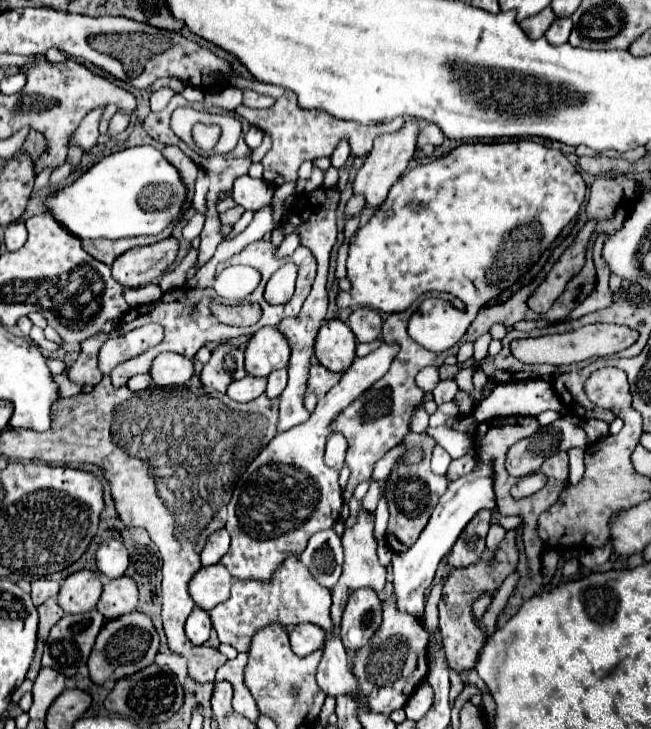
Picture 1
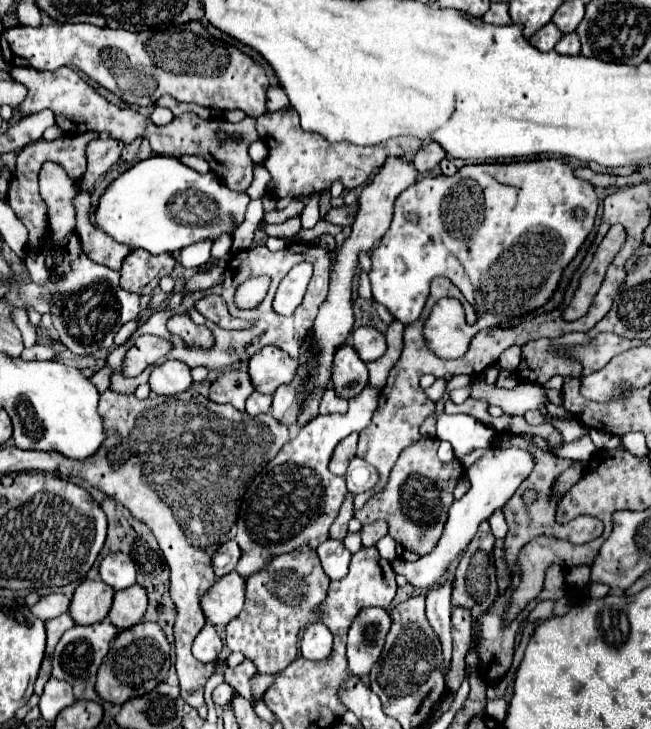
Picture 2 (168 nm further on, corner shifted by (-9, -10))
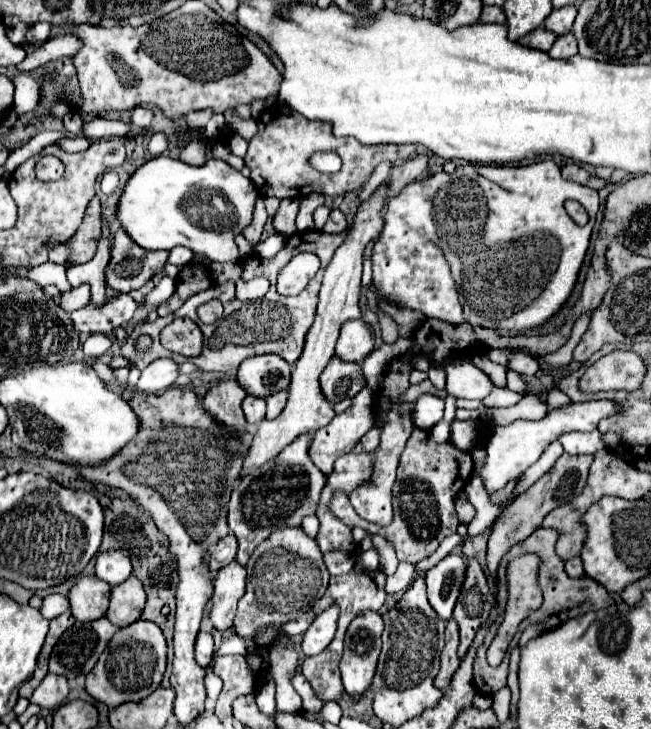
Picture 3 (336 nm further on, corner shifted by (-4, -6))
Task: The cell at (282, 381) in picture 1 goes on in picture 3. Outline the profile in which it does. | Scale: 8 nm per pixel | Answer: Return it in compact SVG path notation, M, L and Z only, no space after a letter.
M279 390L279 392L271 394L267 398L267 420L277 418L277 414L285 408L285 402L287 402L287 390Z

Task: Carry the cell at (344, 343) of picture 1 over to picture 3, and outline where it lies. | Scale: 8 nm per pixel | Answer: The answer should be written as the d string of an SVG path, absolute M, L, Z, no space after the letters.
M337 356L327 364L321 374L323 394L331 404L341 402L345 398L353 398L361 386L365 384L365 376L359 364L355 362L341 362Z

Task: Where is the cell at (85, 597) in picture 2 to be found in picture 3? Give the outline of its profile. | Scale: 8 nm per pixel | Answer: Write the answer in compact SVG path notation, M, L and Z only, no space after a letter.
M85 576L69 590L71 614L77 622L93 622L105 616L109 608L111 586L97 576Z

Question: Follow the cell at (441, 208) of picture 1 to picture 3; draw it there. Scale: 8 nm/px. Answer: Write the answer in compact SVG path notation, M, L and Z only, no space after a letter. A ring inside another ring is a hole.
M551 160L529 166L469 164L459 166L453 174L433 174L425 180L411 182L399 194L389 198L385 228L375 242L371 256L373 286L393 306L419 310L429 318L441 318L451 324L469 322L473 326L505 328L511 332L545 324L563 306L573 290L577 272L589 248L597 210L597 190L563 180L559 166ZM569 198L587 208L587 226L577 226L567 216L563 202Z

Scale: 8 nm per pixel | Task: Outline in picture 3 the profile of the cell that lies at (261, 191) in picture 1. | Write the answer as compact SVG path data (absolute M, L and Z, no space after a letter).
M161 154L133 172L117 202L115 216L127 236L145 250L187 246L225 264L239 258L235 236L251 222L257 196L253 182L223 160L211 158L203 166L189 166Z

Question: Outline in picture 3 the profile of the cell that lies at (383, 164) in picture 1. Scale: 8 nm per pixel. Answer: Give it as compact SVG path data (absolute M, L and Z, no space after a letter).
M383 182L375 194L363 202L355 214L353 224L347 230L345 242L335 250L329 266L325 268L325 276L323 276L323 286L321 286L321 294L319 294L319 306L317 306L317 314L315 314L315 322L311 324L311 328L307 330L305 336L305 346L303 346L303 354L299 356L299 360L293 366L293 374L291 374L291 384L289 384L289 400L287 406L283 408L283 412L273 420L273 422L263 422L259 426L259 430L255 432L255 438L251 442L249 454L243 462L243 474L247 472L249 466L261 466L263 462L275 458L287 444L291 444L297 436L305 434L305 432L315 432L323 426L327 426L335 412L329 404L329 400L325 398L321 384L319 384L319 376L325 370L325 366L329 364L329 360L335 354L335 344L339 338L339 330L343 326L343 322L347 320L355 320L361 318L361 310L359 310L359 294L361 294L361 262L363 262L363 250L365 246L375 240L381 230L383 230L383 208L387 202L387 182Z

